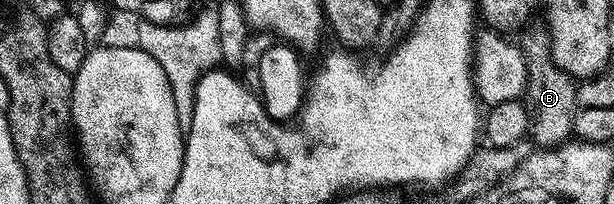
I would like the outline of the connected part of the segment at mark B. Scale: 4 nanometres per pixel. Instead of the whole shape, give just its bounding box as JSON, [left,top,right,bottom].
[523,51,578,149]

